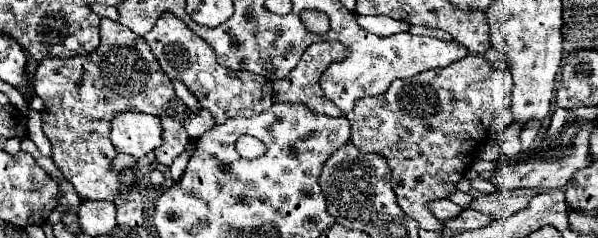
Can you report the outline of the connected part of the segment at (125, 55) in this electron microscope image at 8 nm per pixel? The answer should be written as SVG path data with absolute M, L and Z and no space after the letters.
M102 18L100 22L100 46L92 56L42 60L34 78L34 94L44 100L40 112L42 130L52 144L52 160L64 178L74 184L80 198L110 202L132 188L132 184L122 182L120 170L112 170L112 162L118 156L110 144L112 116L126 110L166 116L176 100L174 86L162 72L150 46L146 46L144 36L130 32L110 18Z

